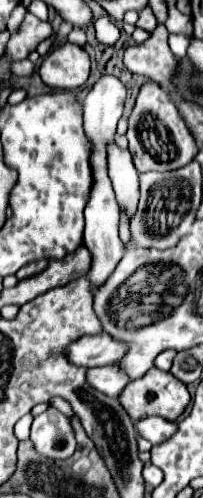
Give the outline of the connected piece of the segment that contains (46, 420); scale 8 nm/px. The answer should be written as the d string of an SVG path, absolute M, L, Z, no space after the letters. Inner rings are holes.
M48 407L44 413L34 417L30 439L38 453L50 459L68 459L76 451L70 419L54 407Z

